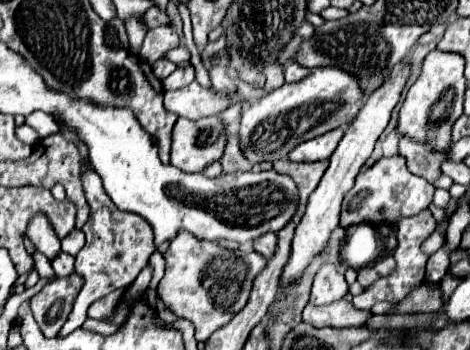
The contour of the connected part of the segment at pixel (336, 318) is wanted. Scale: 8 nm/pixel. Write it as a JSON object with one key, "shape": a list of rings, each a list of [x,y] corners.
{"shape":[[[340,300],[340,302],[332,302],[330,306],[308,304],[304,308],[302,320],[316,326],[316,328],[324,328],[324,326],[346,328],[346,326],[362,326],[372,316],[374,314],[370,310],[356,310],[352,302]]]}

